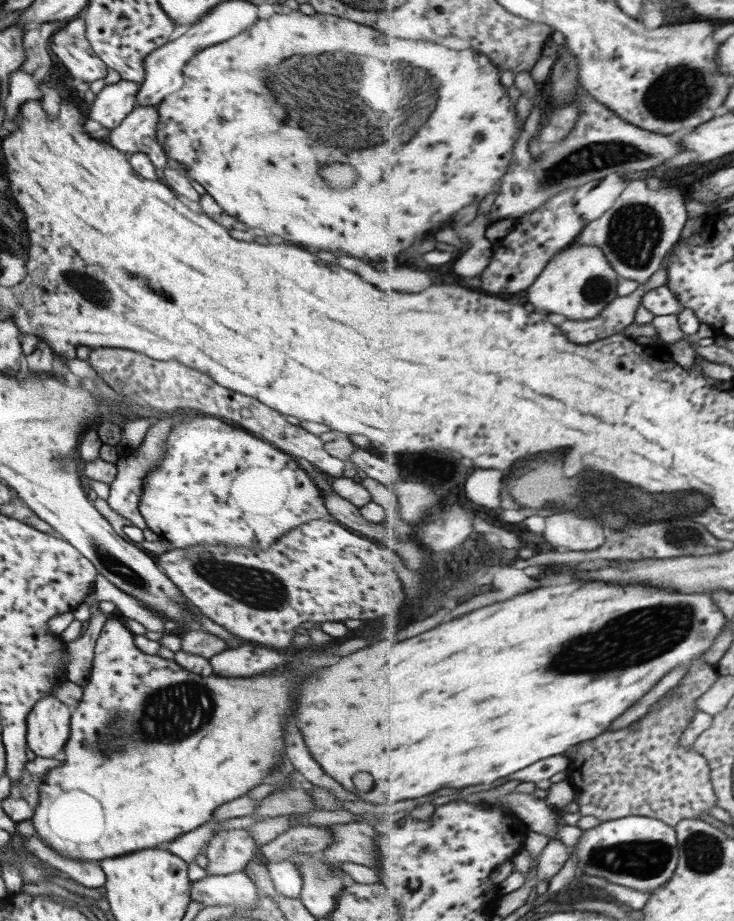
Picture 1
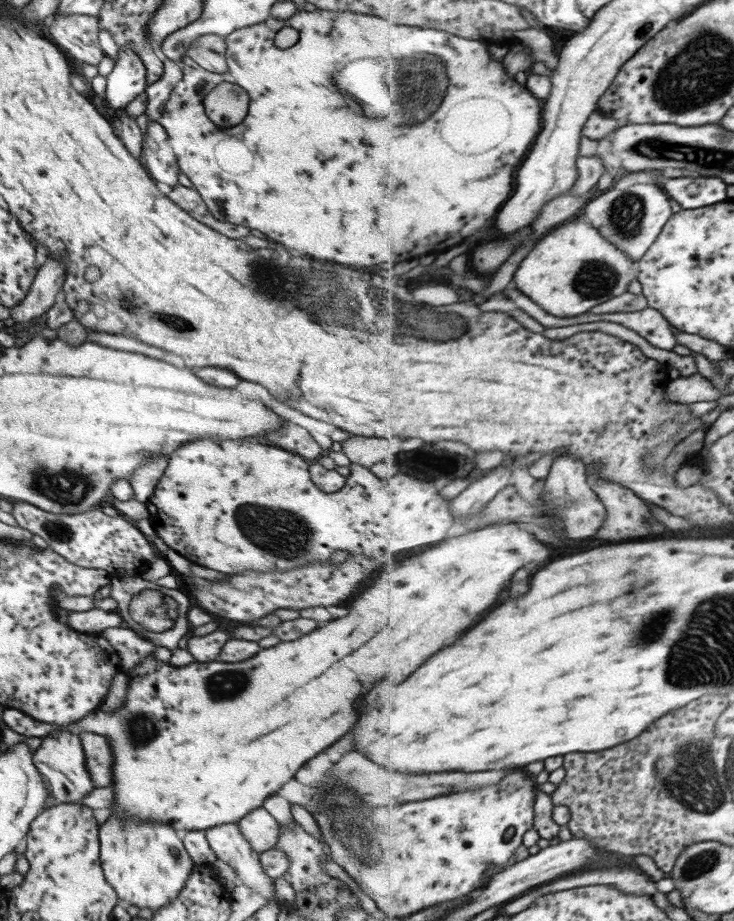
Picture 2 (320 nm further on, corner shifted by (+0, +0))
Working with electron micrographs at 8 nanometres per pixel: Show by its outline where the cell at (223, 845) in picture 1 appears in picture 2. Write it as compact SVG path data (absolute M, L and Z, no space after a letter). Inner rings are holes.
M263 807L251 809L236 825L258 854L273 848L280 833L279 825Z

